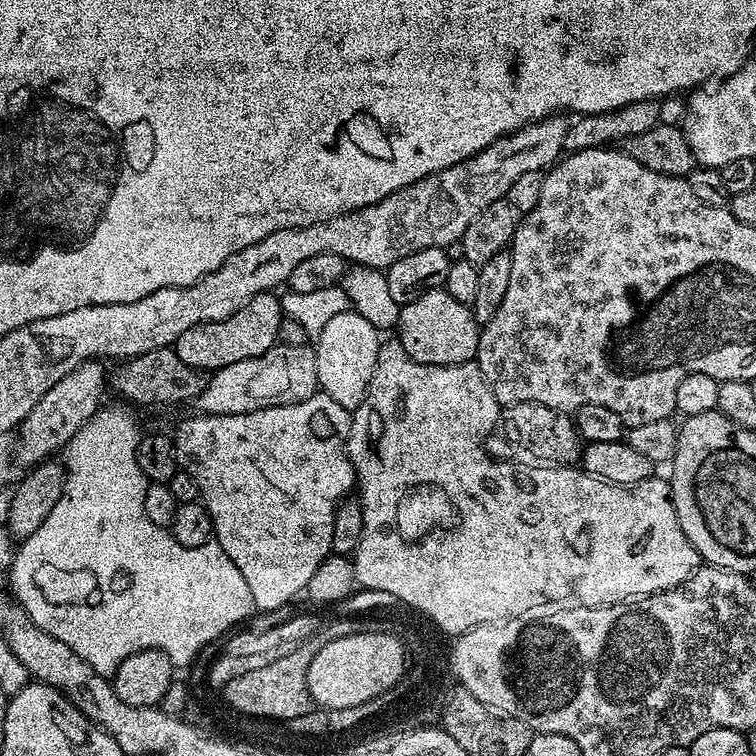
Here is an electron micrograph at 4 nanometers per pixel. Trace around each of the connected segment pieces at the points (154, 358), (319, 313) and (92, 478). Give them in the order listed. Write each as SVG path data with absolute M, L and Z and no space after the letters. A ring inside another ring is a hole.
M175 347L150 350L117 363L110 372L110 388L121 392L133 405L136 404L180 404L183 400L195 401L206 383L206 376L201 369L186 366L178 358Z
M352 264L345 271L342 287L327 288L326 290L313 290L310 294L300 294L291 290L285 291L280 296L280 304L284 308L285 316L294 318L294 322L302 325L302 330L306 330L309 337L316 338L329 322L334 314L341 314L351 307L360 314L366 321L373 324L376 329L395 329L400 323L401 305L394 302L394 297L390 295L390 282L387 275L379 268ZM344 288L344 292L343 289ZM348 296L352 303L348 302Z
M127 403L124 404L112 404L109 408L108 405L101 407L100 411L78 430L78 434L74 434L74 438L70 438L70 442L64 445L62 463L66 469L66 475L62 496L58 498L58 506L54 506L50 514L46 514L46 522L42 522L42 526L38 526L38 530L34 530L30 538L23 540L14 552L20 560L56 560L56 572L72 572L72 584L76 584L76 580L84 580L84 616L88 616L88 624L84 624L84 628L88 628L88 632L76 632L76 637L70 643L95 672L105 674L115 673L118 665L126 657L147 648L162 650L171 658L173 665L188 664L199 657L200 651L207 644L219 641L218 638L223 632L231 633L236 628L235 624L242 623L251 612L254 612L250 586L246 586L246 578L242 578L238 566L230 562L226 550L222 550L220 544L209 542L197 548L187 548L172 537L169 529L154 526L154 522L146 518L144 499L150 482L144 477L136 461L136 444L140 441L142 432L141 429L136 429L136 416L131 412L133 409Z

